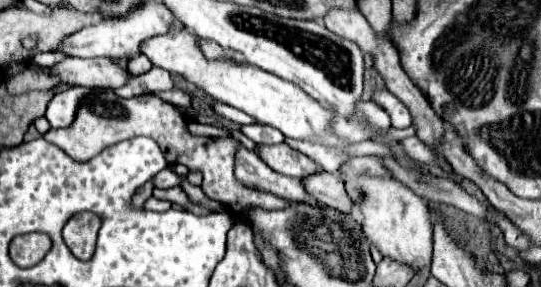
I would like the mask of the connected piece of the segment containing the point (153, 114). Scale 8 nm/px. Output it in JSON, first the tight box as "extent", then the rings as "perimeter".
{"extent":[43,91,289,221],"perimeter":[[[101,91],[95,97],[87,97],[87,101],[83,101],[83,105],[79,109],[79,117],[75,117],[75,125],[67,127],[67,129],[49,129],[43,137],[49,143],[55,143],[59,149],[63,149],[71,159],[89,161],[95,155],[99,155],[107,145],[119,143],[123,139],[133,139],[139,135],[145,135],[145,137],[151,137],[153,141],[157,141],[157,145],[161,147],[169,165],[181,163],[189,171],[201,171],[203,191],[207,193],[207,197],[227,205],[231,215],[235,215],[235,219],[239,219],[239,221],[241,221],[243,213],[253,207],[275,211],[275,209],[285,209],[289,205],[289,201],[285,201],[273,193],[267,193],[267,191],[251,189],[235,177],[235,173],[233,173],[235,171],[235,151],[239,145],[239,141],[235,137],[227,135],[221,141],[217,141],[217,139],[209,139],[209,137],[191,135],[187,129],[185,115],[175,105],[159,99],[157,95],[119,99],[117,95],[113,95],[109,91]]]}

